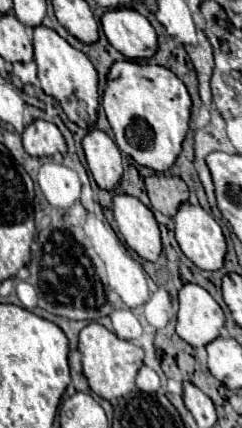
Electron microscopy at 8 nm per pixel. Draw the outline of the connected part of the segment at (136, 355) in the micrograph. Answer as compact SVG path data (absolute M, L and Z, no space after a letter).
M89 323L79 333L79 351L83 361L83 373L89 381L89 387L93 393L97 393L103 399L117 399L133 391L135 387L135 375L139 367L143 365L143 349L133 345L131 341L119 339L115 333L105 329L99 323Z

